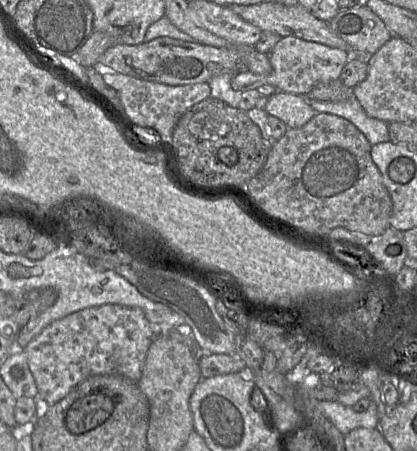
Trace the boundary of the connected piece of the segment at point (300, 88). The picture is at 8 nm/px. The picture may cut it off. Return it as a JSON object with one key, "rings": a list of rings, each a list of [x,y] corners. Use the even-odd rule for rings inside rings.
{"rings":[[[295,36],[281,37],[269,53],[272,72],[269,75],[258,75],[247,69],[235,73],[231,81],[232,88],[245,92],[261,85],[273,85],[277,91],[307,96],[316,86],[338,80],[340,74],[353,54],[351,51],[332,48],[321,43],[307,41]]]}

